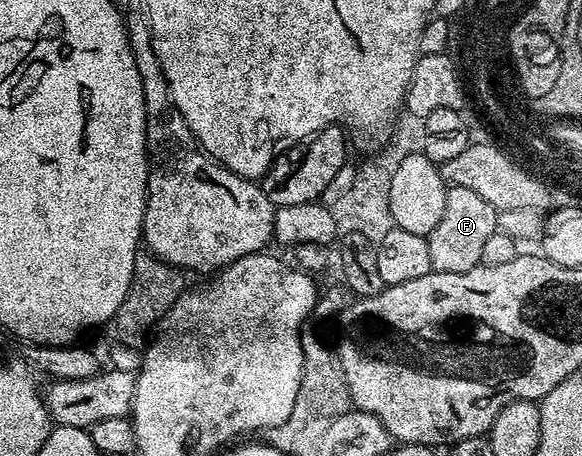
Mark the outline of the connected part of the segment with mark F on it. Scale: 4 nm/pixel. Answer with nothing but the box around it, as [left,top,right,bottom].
[428,184,499,273]

